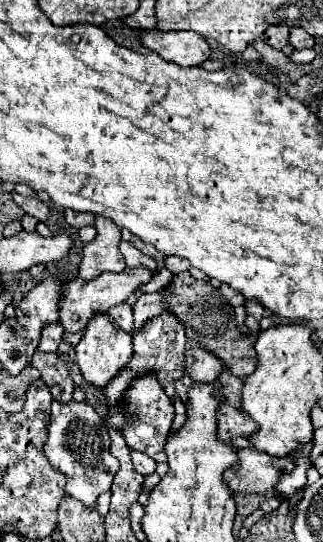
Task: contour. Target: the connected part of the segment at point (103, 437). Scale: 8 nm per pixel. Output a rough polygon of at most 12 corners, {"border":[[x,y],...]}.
{"border":[[52,403],[44,455],[66,495],[94,507],[118,461],[104,419]]}

